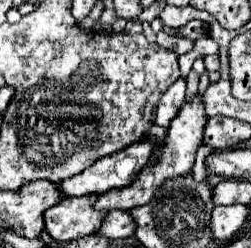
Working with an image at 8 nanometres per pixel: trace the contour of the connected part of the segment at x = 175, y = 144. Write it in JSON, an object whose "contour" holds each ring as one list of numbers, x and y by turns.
{"contour":[[194,96,192,100,186,100,182,104,182,108,178,110,176,118,172,120,168,134,166,134,166,142,160,148,160,156,154,164,148,164,142,168,142,172,138,174,138,178,126,186,126,188,118,188,118,190,110,190,106,194,100,194,98,202,94,204,96,210,132,210,136,206,142,206,146,202,150,202,158,190,158,186,162,186,162,182,170,180,170,178,180,178,186,174,192,174,192,166,196,160,196,150,202,144,202,134,204,134,204,126,206,126,206,110,202,106,202,96]]}

